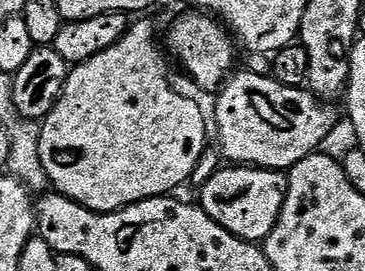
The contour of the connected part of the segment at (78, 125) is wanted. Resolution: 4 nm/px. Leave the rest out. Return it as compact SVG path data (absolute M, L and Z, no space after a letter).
M146 17L139 19L142 19L139 23L131 22L127 26L124 37L120 37L112 49L96 53L96 57L71 70L62 95L40 123L38 159L43 173L54 186L51 188L93 211L118 211L145 199L177 192L174 190L189 180L192 169L196 169L196 161L200 161L208 146L207 112L205 115L196 100L181 95L170 84L170 75L162 60L160 35L154 32Z

